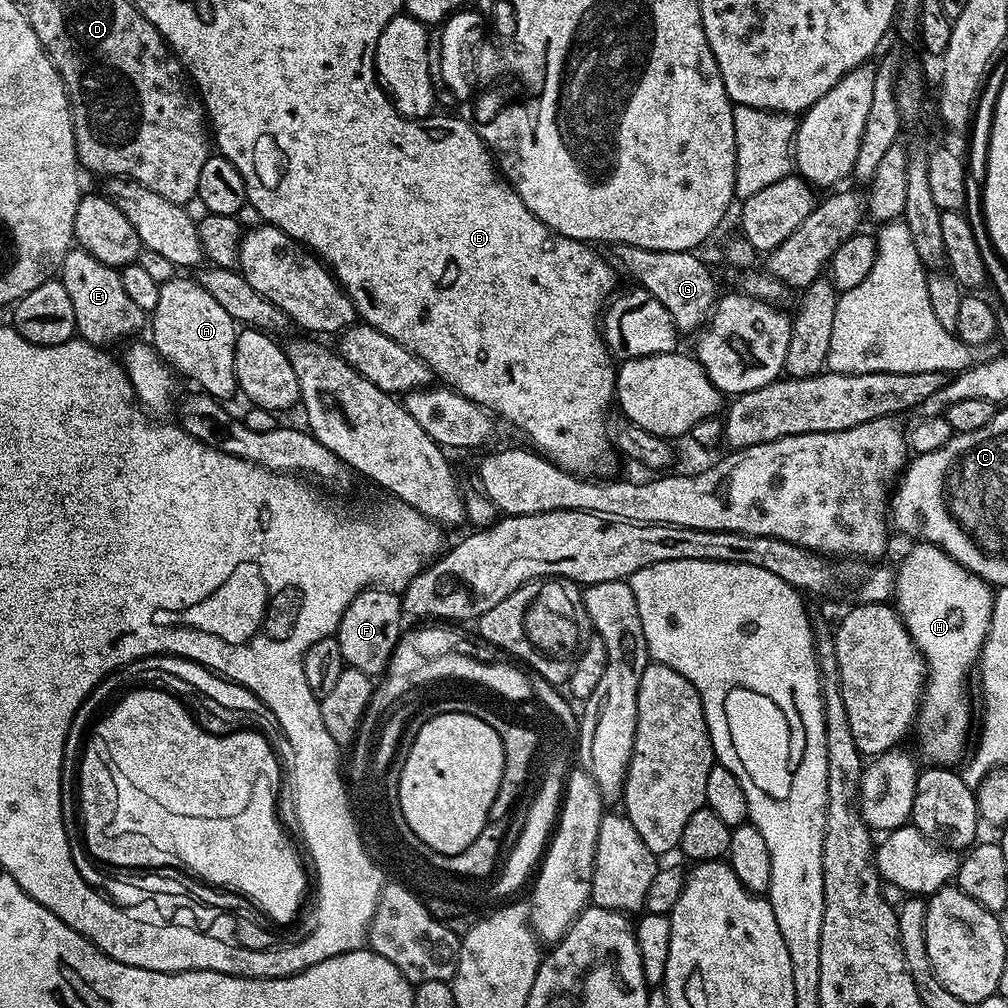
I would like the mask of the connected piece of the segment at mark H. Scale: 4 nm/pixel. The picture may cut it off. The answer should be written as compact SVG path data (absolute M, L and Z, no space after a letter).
M920 542L912 546L895 574L894 607L926 661L924 699L914 725L916 740L928 762L956 766L965 759L964 747L970 744L968 731L974 728L974 700L968 697L968 675L973 675L977 667L990 630L994 588L978 574L966 570L966 566L954 562L939 544Z

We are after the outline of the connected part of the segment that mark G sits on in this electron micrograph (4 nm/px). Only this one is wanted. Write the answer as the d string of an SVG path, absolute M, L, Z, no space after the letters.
M617 244L610 252L615 267L623 275L625 272L626 275L633 276L639 287L658 298L658 302L662 302L662 306L670 310L670 318L674 318L676 328L681 334L699 333L707 324L718 299L716 280L696 255L695 251L646 250L629 244Z

